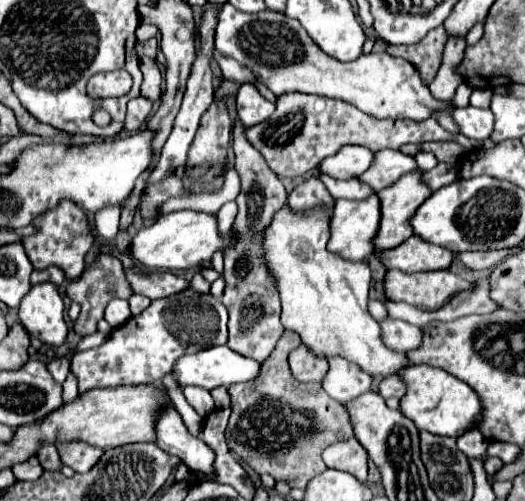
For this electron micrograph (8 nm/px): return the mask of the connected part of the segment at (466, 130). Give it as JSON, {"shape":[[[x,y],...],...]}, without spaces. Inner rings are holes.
{"shape":[[[465,107],[465,109],[455,109],[453,119],[459,127],[459,133],[471,139],[487,139],[493,129],[493,113],[491,109],[475,109],[475,107]]]}

